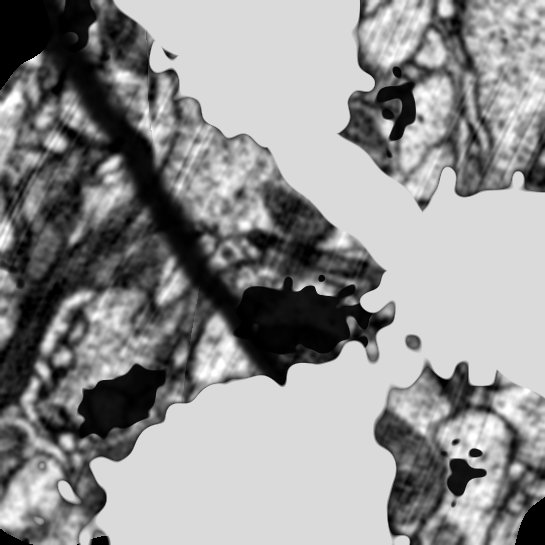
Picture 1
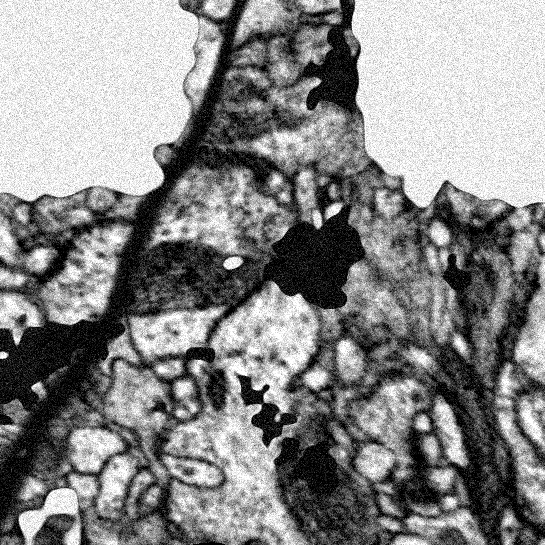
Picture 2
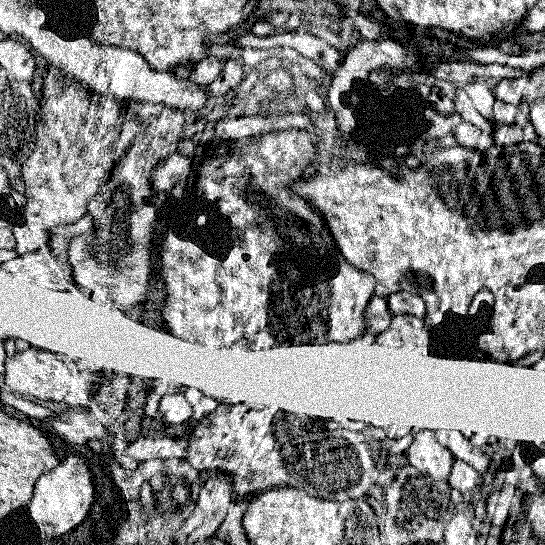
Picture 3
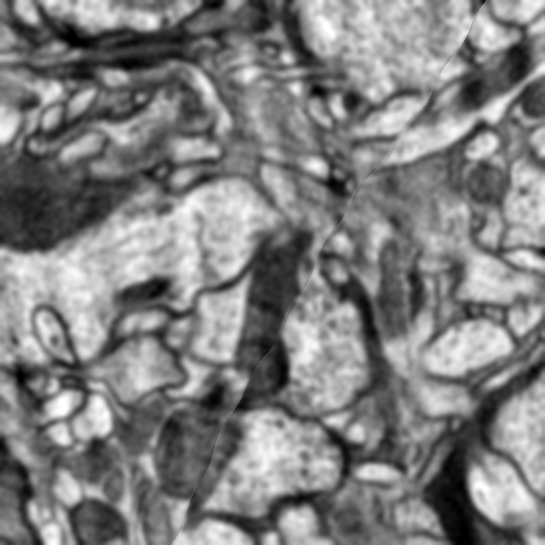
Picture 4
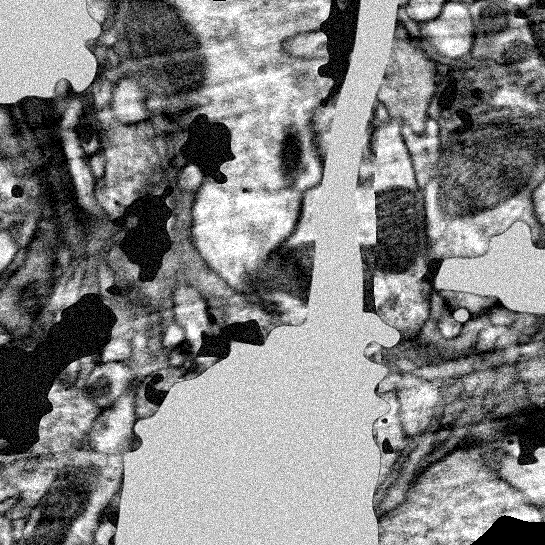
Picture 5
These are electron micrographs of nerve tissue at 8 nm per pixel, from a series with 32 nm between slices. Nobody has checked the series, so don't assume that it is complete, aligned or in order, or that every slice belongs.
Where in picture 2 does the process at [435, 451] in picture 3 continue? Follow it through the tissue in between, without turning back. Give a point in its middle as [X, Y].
[88, 447]

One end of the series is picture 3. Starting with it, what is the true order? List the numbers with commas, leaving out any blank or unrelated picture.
3, 4, 2, 5, 1

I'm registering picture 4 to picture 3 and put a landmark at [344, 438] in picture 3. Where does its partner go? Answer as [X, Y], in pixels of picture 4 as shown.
[181, 413]

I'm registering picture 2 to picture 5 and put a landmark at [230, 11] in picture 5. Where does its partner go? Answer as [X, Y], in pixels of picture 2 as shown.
[257, 522]

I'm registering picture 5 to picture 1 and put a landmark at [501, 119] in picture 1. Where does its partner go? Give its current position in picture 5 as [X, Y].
[456, 467]

